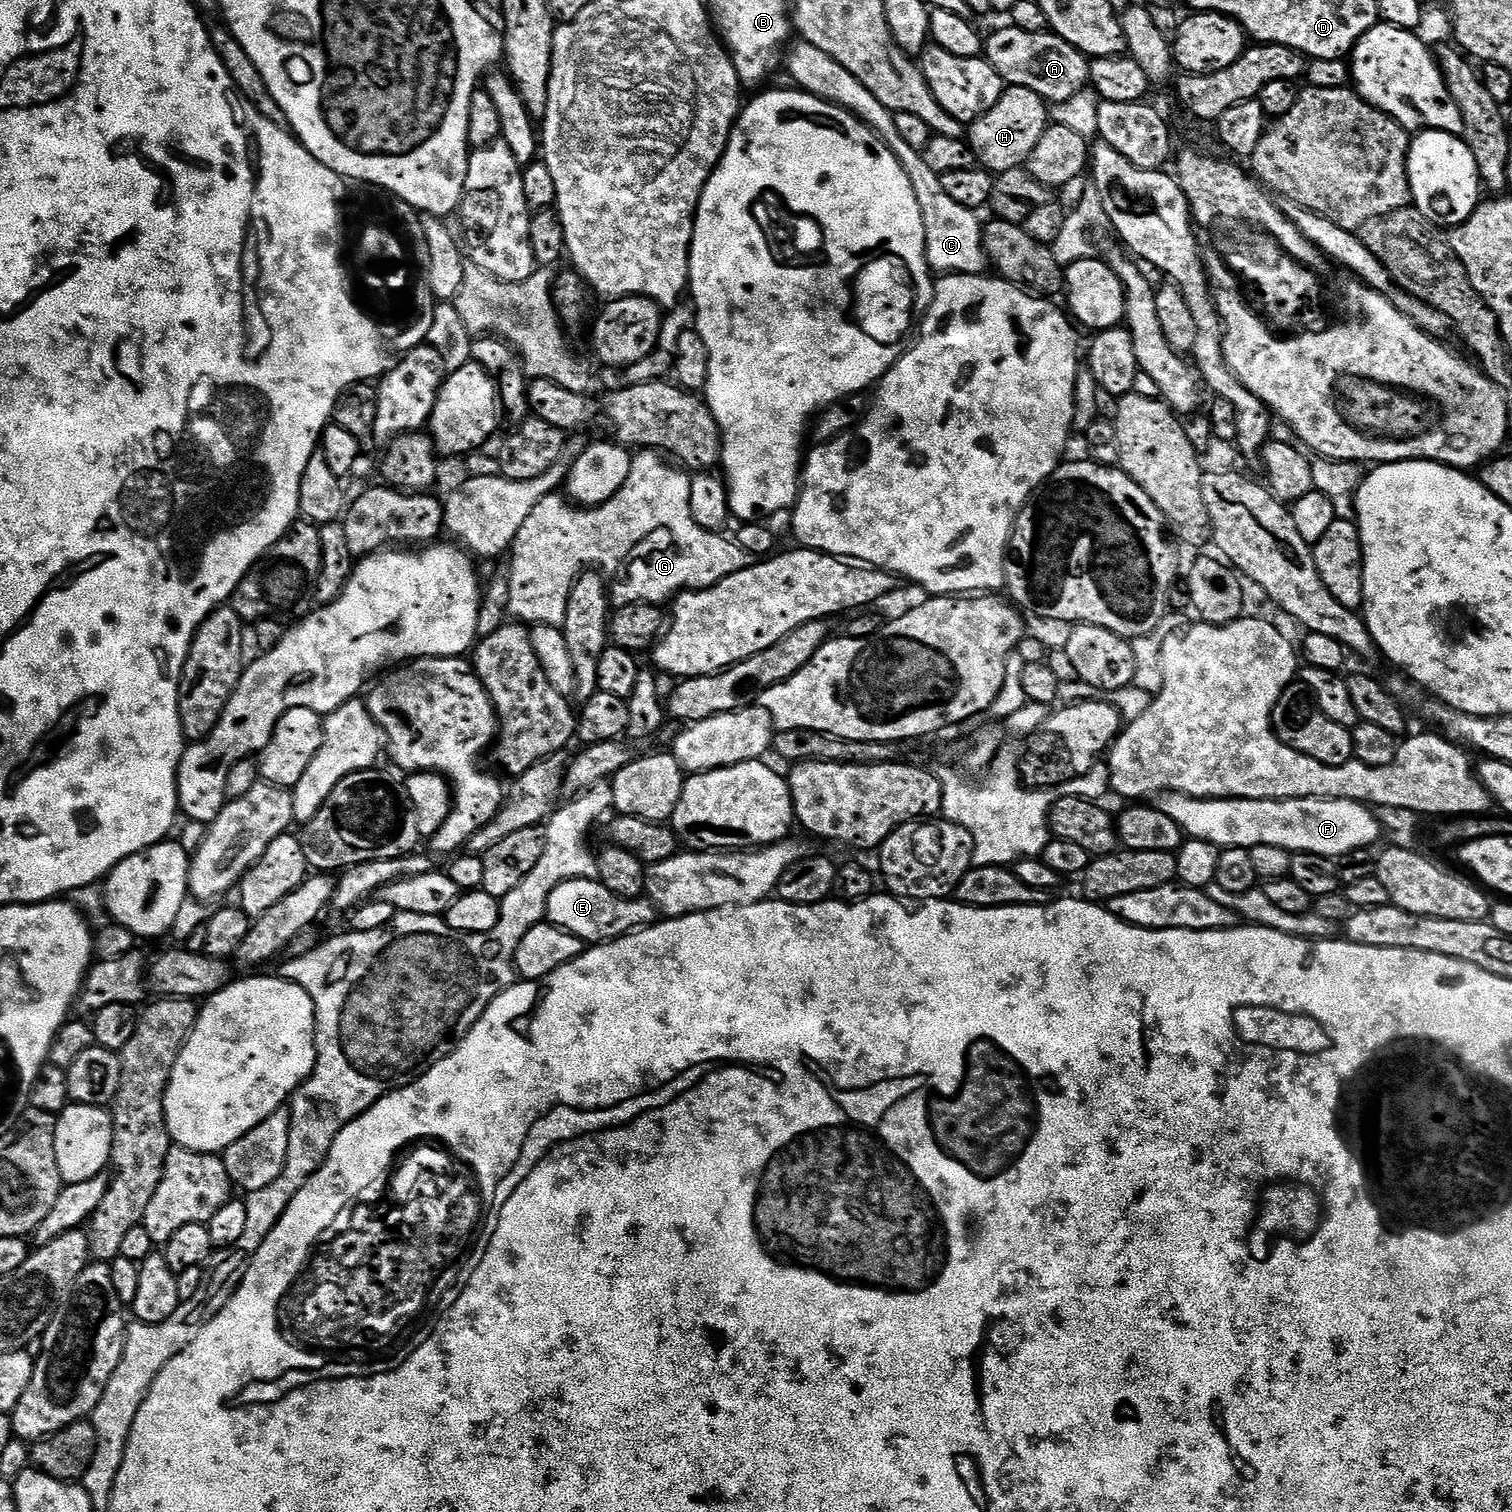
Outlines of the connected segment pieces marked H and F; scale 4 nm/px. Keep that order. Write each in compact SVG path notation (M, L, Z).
M1024 86L1005 87L998 102L986 110L966 128L968 145L974 150L976 162L986 172L999 174L1006 170L1023 168L1027 165L1034 146L1050 125L1049 101L1040 97L1034 90Z
M1165 792L1159 797L1158 807L1162 814L1174 818L1185 837L1205 840L1223 850L1227 848L1249 849L1254 846L1282 846L1288 852L1313 852L1339 858L1347 852L1368 848L1382 836L1379 821L1367 804L1353 800L1203 800L1177 792Z

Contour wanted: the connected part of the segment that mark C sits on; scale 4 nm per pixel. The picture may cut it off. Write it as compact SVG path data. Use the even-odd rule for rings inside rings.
M796 42L792 49L789 47L786 52L786 64L788 60L788 76L793 85L799 91L809 92L823 100L831 100L833 104L840 105L841 108L848 109L855 116L860 117L860 121L866 125L871 132L875 132L880 137L880 141L891 150L894 158L898 158L898 162L902 166L902 170L906 170L906 174L910 178L910 186L914 186L914 198L918 198L918 206L922 210L922 222L926 226L926 258L928 259L928 267L936 274L951 274L954 272L969 272L971 276L979 276L989 267L988 255L984 249L984 224L979 220L977 213L973 209L954 202L954 198L950 198L950 194L946 194L942 190L942 182L940 176L934 174L934 170L930 170L930 166L926 166L926 158L923 152L913 150L910 145L902 139L898 134L895 126L894 118L896 113L892 112L886 106L882 106L882 102L878 102L878 98L874 98L874 94L870 94L870 90L866 90L866 86L862 86L862 82L858 82L858 78L854 78L854 74L850 74L850 70L846 70L846 66L841 66L839 62L834 62L834 58L830 58L830 54L826 54L822 50L818 50L818 46L810 46L803 42Z

